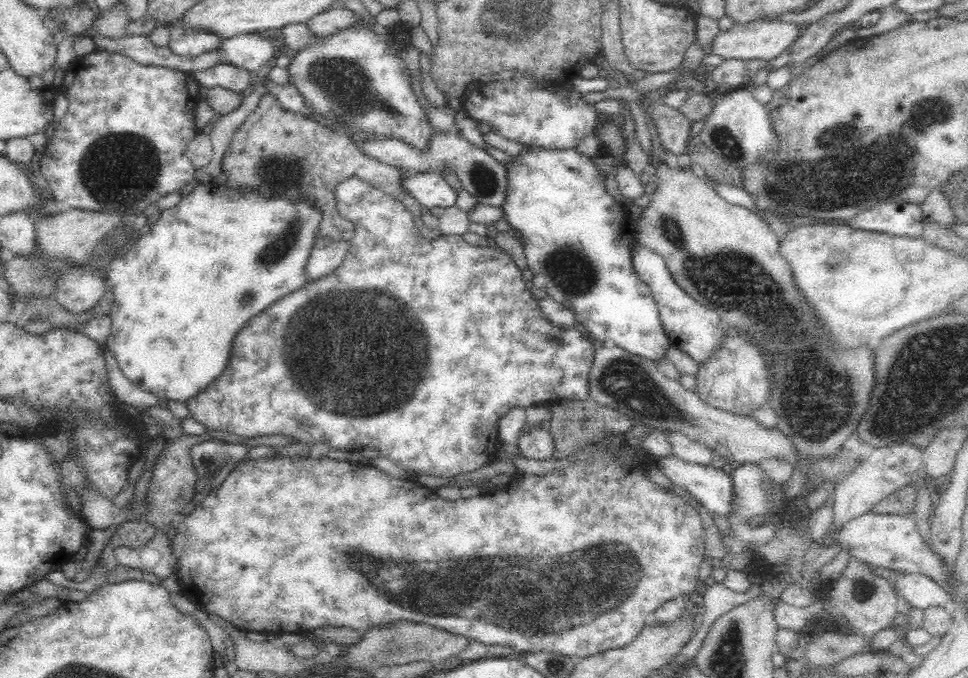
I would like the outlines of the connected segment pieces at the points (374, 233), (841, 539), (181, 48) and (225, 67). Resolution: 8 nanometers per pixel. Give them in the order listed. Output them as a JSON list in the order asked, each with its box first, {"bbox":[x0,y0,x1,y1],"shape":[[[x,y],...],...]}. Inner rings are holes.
[{"bbox":[187,177,595,478],"shape":[[[356,177],[346,179],[335,191],[340,215],[356,227],[344,263],[327,277],[309,280],[306,285],[283,296],[256,318],[248,321],[243,328],[244,332],[240,331],[236,336],[236,350],[232,352],[232,362],[228,364],[224,374],[208,385],[203,393],[187,402],[190,416],[202,423],[207,430],[228,432],[242,438],[280,434],[310,446],[315,442],[325,442],[332,450],[339,451],[372,448],[379,450],[380,456],[388,457],[395,465],[416,476],[426,474],[438,478],[452,478],[457,474],[474,472],[493,460],[502,443],[499,433],[500,420],[512,409],[526,409],[528,406],[536,405],[552,406],[564,399],[585,401],[591,398],[589,376],[595,359],[594,343],[573,326],[556,326],[544,316],[540,300],[533,296],[530,284],[524,281],[524,269],[518,266],[509,252],[489,244],[473,246],[458,235],[443,234],[437,239],[428,239],[418,232],[414,226],[413,215],[399,200],[390,196],[383,188],[365,180]]]},{"bbox":[821,511,952,592],"shape":[[[866,511],[842,524],[835,524],[832,518],[832,522],[826,526],[826,532],[822,534],[821,542],[824,546],[836,546],[839,551],[846,551],[851,559],[860,563],[871,563],[888,569],[906,569],[908,573],[924,573],[943,584],[948,592],[952,590],[945,580],[943,565],[929,548],[928,542],[924,542],[916,532],[912,517],[907,515]]]},{"bbox":[169,20,225,54],"shape":[[[175,20],[172,23],[169,47],[180,54],[200,54],[221,51],[225,36],[216,34],[209,28],[189,26],[187,22]]]},{"bbox":[192,63,251,92],"shape":[[[218,63],[211,68],[192,72],[194,79],[201,87],[220,86],[233,92],[248,91],[251,84],[250,73],[251,71],[232,63]]]}]

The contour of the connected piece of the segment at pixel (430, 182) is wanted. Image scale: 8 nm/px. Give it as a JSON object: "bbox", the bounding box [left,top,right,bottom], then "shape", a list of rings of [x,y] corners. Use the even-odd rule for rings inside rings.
{"bbox":[405,170,458,209],"shape":[[[438,170],[409,173],[405,187],[419,200],[420,205],[428,209],[446,209],[456,206],[458,202],[457,189]]]}

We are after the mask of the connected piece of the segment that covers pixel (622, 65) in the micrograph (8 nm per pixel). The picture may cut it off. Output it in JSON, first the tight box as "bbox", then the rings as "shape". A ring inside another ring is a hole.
{"bbox":[601,1,634,82],"shape":[[[612,1],[609,4],[609,9],[605,10],[601,18],[601,50],[604,58],[607,59],[612,67],[617,68],[630,77],[631,82],[634,74],[634,69],[624,56],[624,49],[621,43],[621,28],[619,25],[619,4]]]}

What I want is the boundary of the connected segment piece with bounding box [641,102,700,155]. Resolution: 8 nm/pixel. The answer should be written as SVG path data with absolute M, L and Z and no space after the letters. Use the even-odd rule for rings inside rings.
M663 102L644 106L657 125L659 138L668 153L686 154L692 138L699 136L700 123L692 120L680 109L674 109Z

